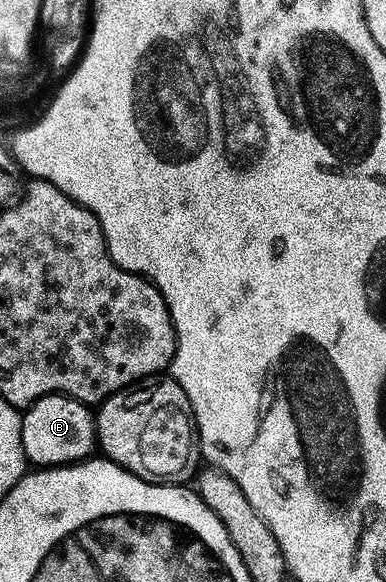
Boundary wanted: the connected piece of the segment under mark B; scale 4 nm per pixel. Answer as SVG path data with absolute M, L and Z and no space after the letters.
M53 393L22 413L22 442L26 460L34 467L57 467L85 461L96 449L95 414L81 401Z

